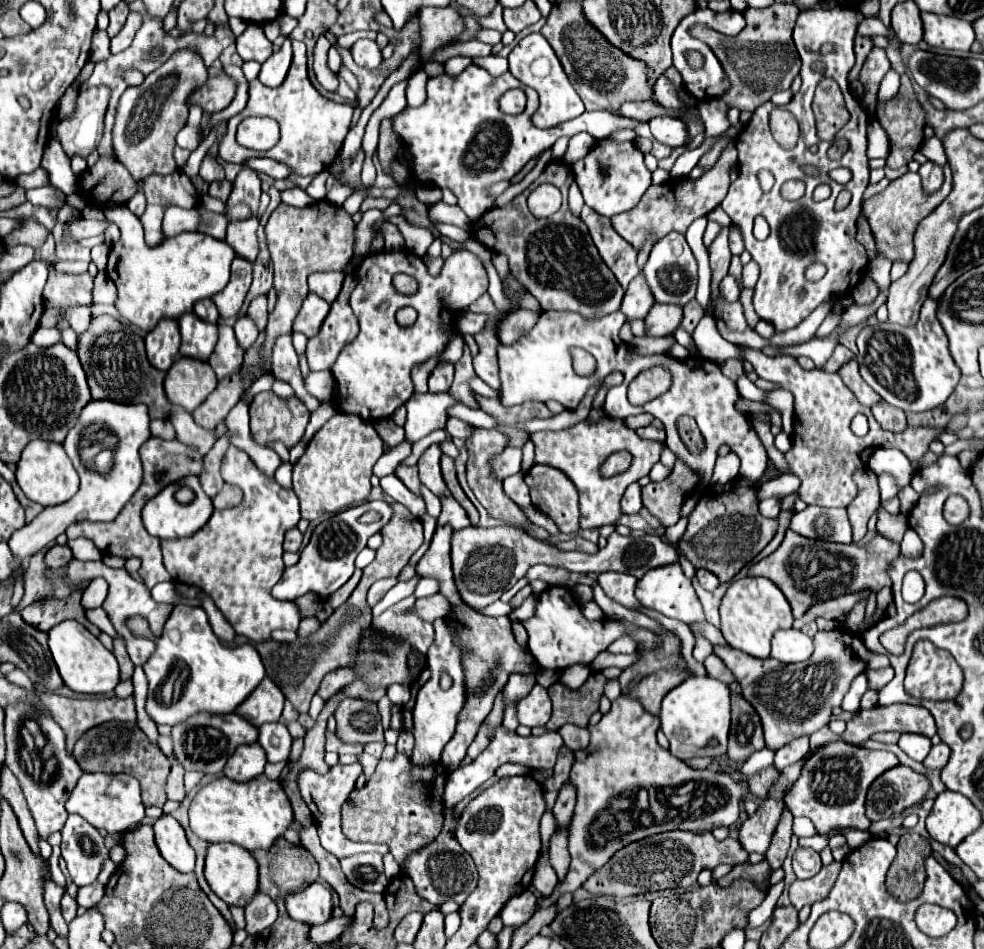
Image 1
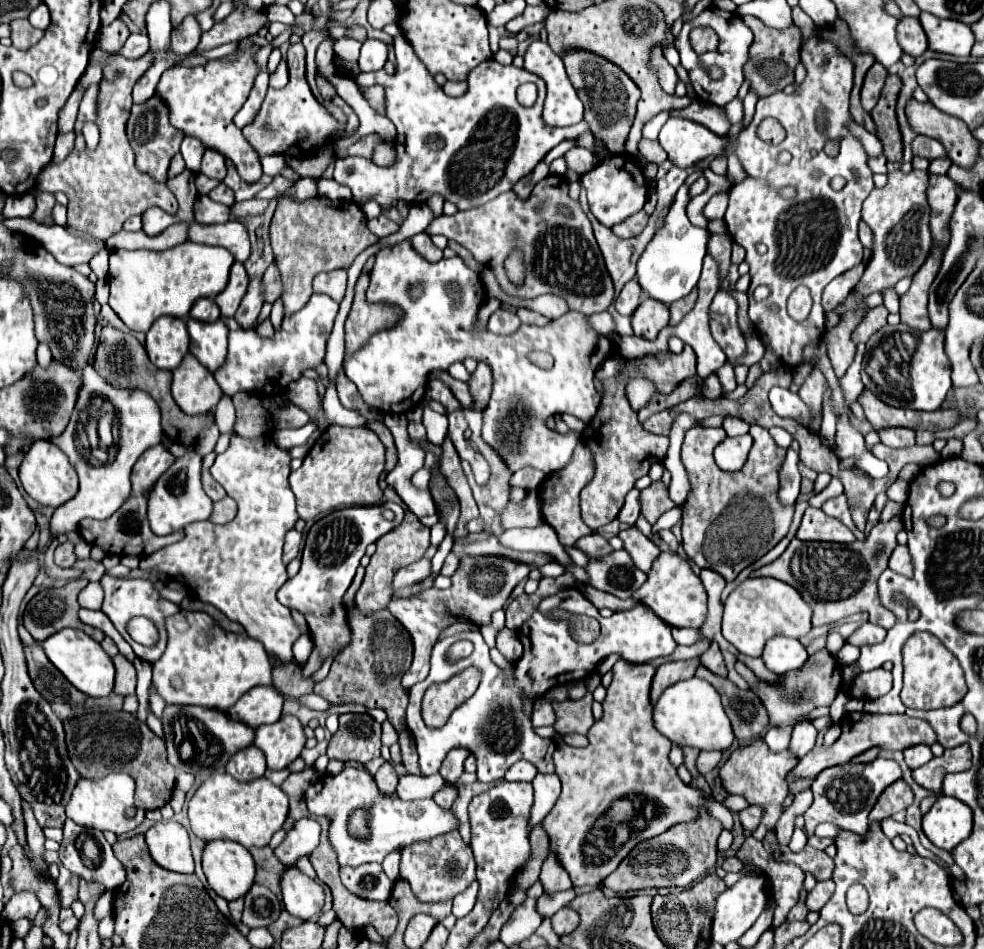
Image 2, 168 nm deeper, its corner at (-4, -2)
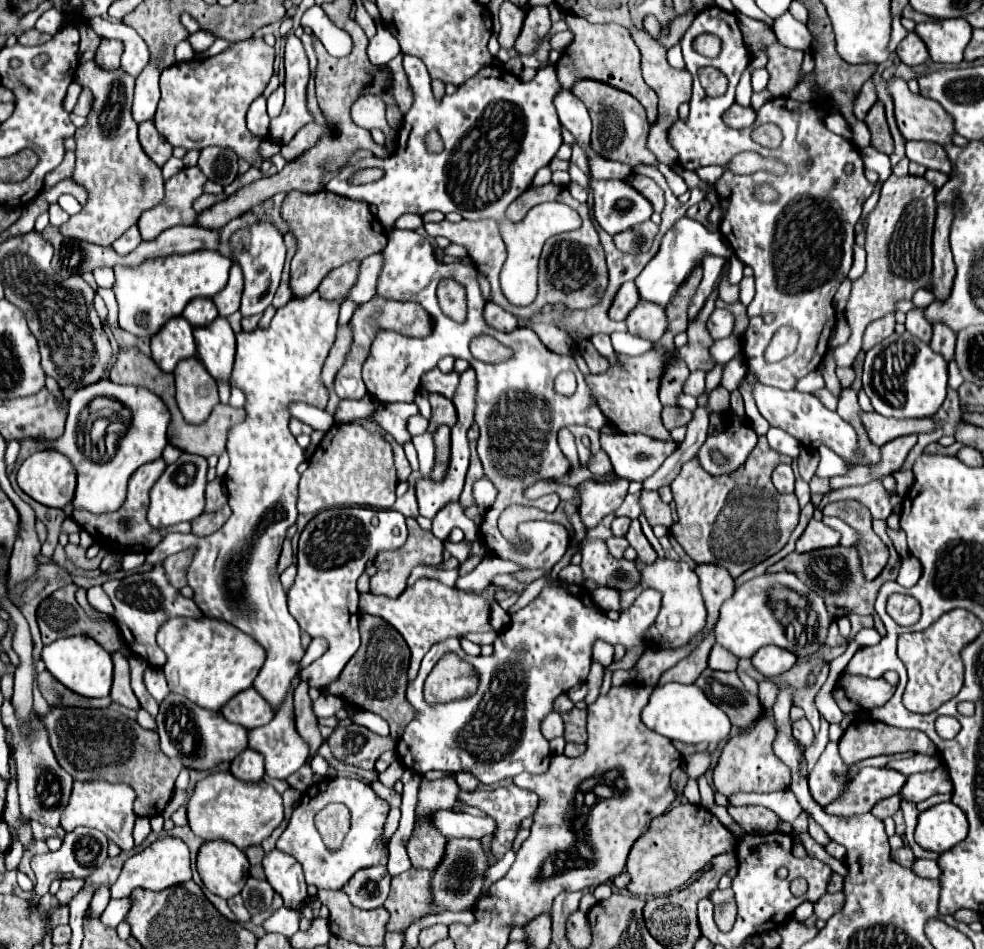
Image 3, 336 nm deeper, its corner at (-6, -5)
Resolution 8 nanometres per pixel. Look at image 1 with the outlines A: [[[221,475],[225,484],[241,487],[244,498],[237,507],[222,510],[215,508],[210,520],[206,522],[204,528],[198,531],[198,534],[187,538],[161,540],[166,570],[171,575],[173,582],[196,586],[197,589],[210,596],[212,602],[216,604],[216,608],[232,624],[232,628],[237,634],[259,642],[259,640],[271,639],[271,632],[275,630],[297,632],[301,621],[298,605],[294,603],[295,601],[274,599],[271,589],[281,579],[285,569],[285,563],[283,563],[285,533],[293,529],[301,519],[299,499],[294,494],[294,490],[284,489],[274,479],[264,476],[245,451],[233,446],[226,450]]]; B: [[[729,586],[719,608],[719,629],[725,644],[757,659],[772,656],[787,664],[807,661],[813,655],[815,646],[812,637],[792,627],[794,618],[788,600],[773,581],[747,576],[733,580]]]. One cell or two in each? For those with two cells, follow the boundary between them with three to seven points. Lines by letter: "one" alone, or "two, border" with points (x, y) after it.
A: one
B: two, border (791, 627), (779, 628), (773, 634), (770, 642), (771, 655)

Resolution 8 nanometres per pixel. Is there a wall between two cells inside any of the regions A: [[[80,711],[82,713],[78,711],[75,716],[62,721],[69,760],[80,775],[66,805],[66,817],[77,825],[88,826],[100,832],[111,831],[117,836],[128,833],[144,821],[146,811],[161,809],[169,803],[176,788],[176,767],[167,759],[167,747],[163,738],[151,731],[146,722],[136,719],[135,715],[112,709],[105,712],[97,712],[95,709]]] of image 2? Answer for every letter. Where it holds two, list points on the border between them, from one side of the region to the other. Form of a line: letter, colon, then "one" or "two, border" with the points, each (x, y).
A: two, border (80, 778), (97, 779), (110, 772), (124, 772), (134, 782), (134, 804), (144, 812)

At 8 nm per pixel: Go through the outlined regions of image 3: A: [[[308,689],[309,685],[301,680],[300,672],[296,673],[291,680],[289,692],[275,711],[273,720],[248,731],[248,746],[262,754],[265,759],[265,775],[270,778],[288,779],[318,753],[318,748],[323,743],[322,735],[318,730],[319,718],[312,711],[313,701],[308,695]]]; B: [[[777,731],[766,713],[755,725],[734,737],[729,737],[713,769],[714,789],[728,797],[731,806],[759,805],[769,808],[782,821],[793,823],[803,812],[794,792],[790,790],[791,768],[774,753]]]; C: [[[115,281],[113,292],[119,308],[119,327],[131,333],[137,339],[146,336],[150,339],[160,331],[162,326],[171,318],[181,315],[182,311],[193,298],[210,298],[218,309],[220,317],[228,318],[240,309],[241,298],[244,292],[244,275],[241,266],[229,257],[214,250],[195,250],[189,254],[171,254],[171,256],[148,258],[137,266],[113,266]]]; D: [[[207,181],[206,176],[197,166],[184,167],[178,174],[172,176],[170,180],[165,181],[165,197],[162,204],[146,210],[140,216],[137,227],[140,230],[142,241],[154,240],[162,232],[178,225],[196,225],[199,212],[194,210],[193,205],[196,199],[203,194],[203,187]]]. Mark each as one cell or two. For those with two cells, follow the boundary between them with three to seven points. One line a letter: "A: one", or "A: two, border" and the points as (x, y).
A: two, border (301, 680), (293, 690), (293, 714), (295, 729), (309, 746), (309, 759)
B: two, border (789, 789), (763, 793), (739, 792), (728, 797)
C: two, border (234, 262), (229, 269), (225, 286), (210, 298)
D: one

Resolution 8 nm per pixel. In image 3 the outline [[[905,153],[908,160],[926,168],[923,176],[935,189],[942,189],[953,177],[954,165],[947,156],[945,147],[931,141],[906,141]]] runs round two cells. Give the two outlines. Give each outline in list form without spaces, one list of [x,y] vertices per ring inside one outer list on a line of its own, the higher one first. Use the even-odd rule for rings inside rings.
[[[906,141],[905,153],[908,160],[917,162],[926,169],[939,170],[953,177],[954,165],[947,156],[945,147],[931,141]]]
[[[926,169],[925,174],[923,175],[931,184],[934,184],[935,189],[942,189],[944,184],[949,181],[948,175],[944,174],[944,172],[940,172],[939,170],[931,170]]]

